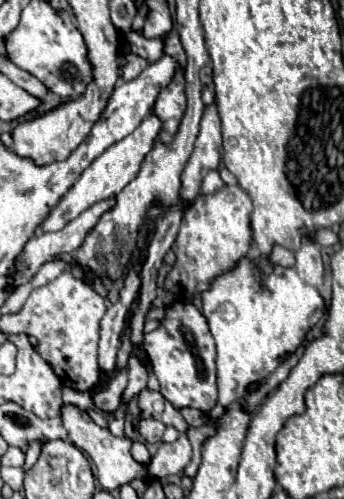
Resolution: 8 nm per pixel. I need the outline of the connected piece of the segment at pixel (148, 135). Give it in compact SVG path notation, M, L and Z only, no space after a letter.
M150 114L146 116L140 126L128 134L126 138L122 138L120 142L112 144L104 154L100 154L84 172L82 176L78 178L78 182L68 190L68 194L56 204L56 208L48 214L48 218L42 222L42 232L56 232L56 230L62 230L70 220L74 220L80 212L84 212L86 208L94 206L96 202L100 200L108 200L108 198L114 198L136 174L138 174L138 168L144 160L144 156L152 150L154 146L154 140L158 138L158 132L162 128L162 122Z

